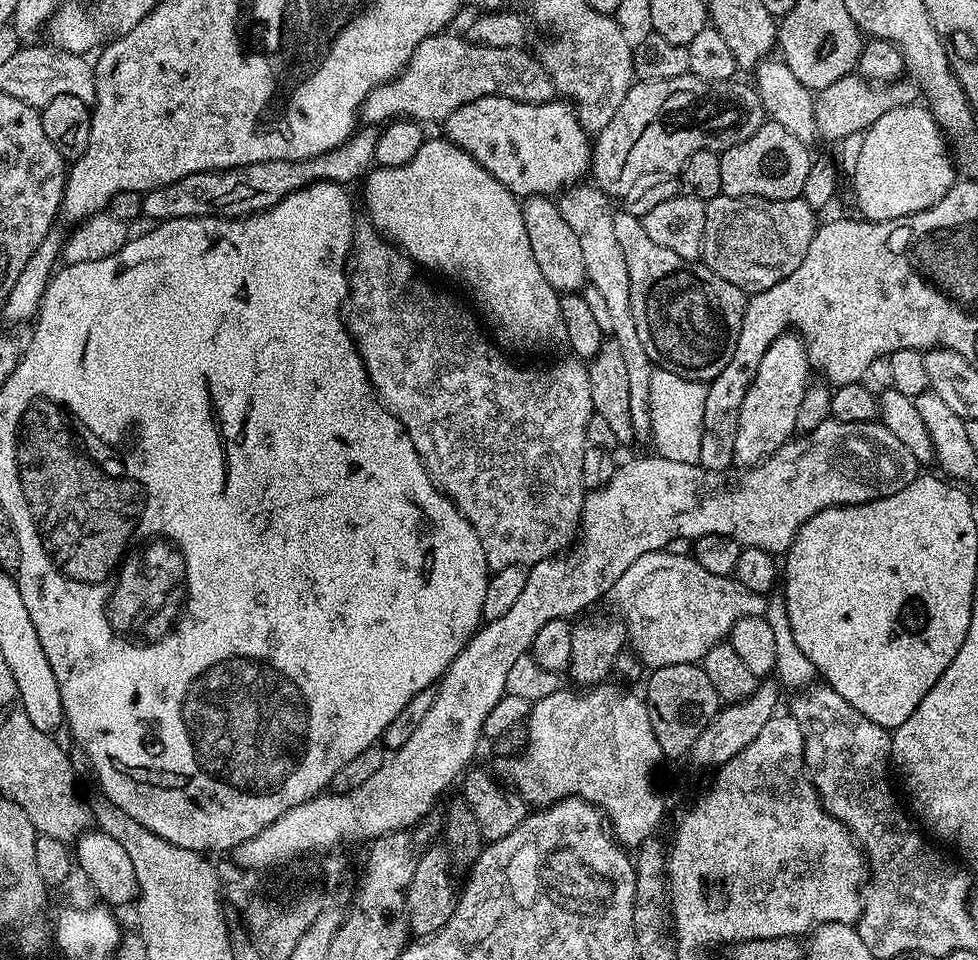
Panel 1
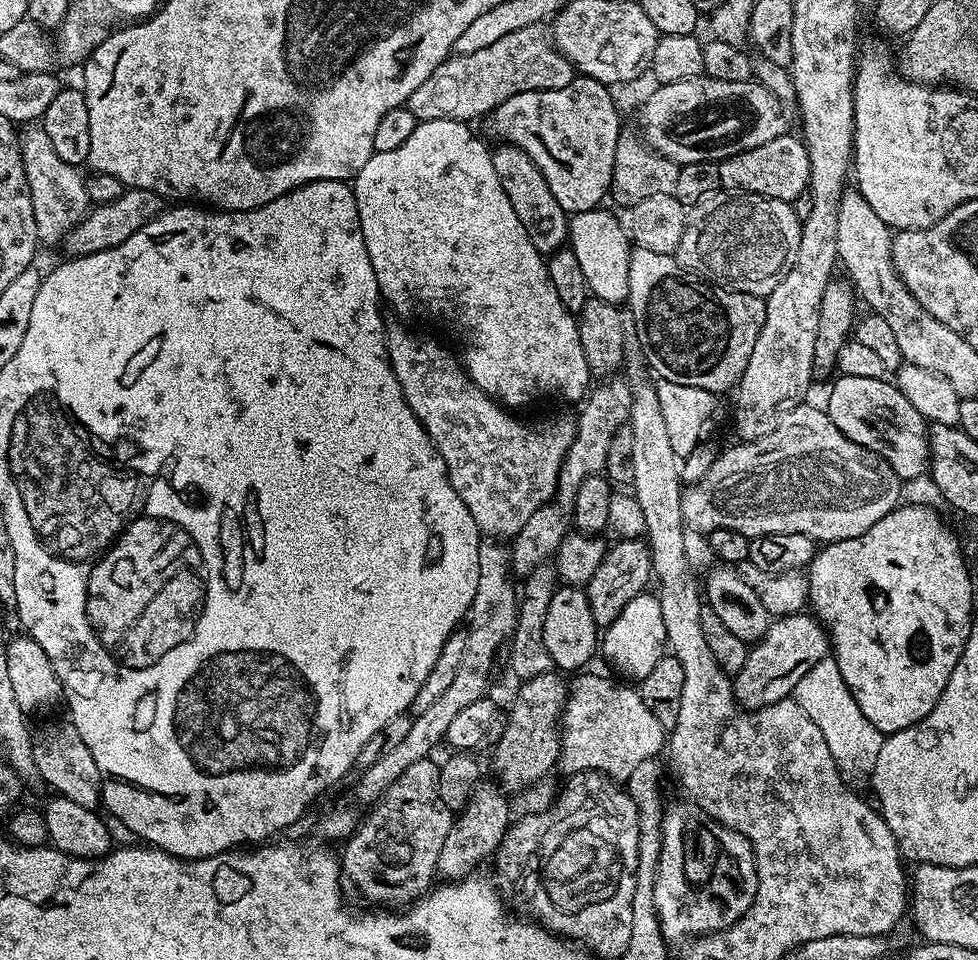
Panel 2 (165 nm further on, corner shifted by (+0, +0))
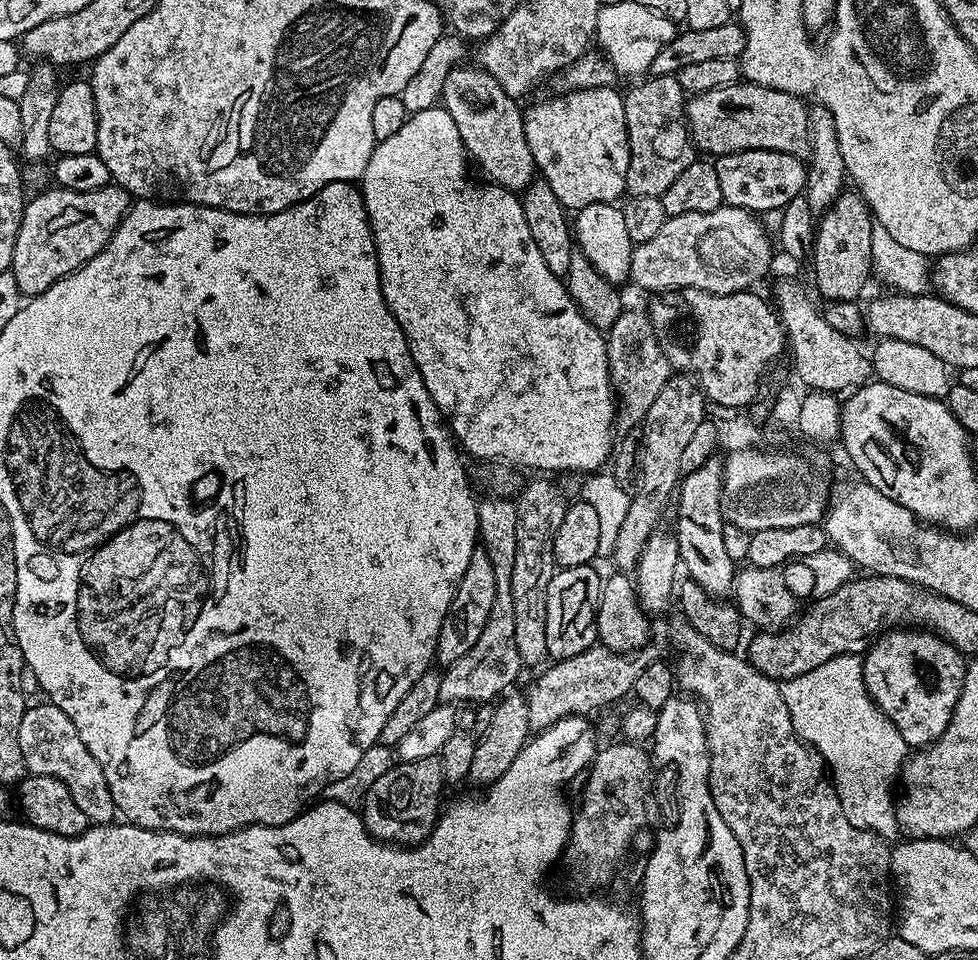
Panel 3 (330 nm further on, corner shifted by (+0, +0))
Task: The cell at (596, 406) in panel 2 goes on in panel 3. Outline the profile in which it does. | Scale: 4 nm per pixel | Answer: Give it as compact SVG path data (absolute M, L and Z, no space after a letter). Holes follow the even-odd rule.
M625 310L618 318L618 322L614 322L614 326L607 329L606 343L608 373L618 401L614 424L621 433L631 432L643 421L644 415L654 403L654 398L658 398L658 393L662 391L662 386L666 386L668 377L673 375L674 369L665 358L664 351L660 349L647 311Z

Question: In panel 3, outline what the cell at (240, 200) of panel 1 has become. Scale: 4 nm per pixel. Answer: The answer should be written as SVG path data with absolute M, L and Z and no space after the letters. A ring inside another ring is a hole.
M52 186L49 192L33 200L31 197L24 205L10 269L21 294L28 298L42 294L54 282L78 271L110 243L129 207L130 194L119 186L93 192L72 192L69 188Z

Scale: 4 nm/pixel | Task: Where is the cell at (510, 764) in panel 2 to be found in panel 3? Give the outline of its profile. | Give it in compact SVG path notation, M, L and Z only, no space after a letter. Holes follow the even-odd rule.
M649 642L639 652L612 652L603 646L593 646L582 654L574 654L574 658L549 663L543 669L545 672L526 688L529 729L543 730L563 716L587 717L588 712L595 708L604 708L624 695L628 696L633 691L638 674L642 674L648 664L653 664L661 656L659 646Z

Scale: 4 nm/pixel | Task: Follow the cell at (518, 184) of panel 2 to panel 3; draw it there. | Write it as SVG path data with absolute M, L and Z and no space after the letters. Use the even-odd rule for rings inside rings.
M479 66L464 67L452 68L445 78L442 106L450 118L454 118L454 126L458 126L465 153L480 163L481 170L488 175L485 177L507 192L523 193L538 176L534 154L530 154L530 146L526 146L524 112L489 72Z

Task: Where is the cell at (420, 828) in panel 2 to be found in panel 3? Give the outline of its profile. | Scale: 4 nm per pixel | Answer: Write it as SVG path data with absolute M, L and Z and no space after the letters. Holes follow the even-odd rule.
M439 755L400 762L386 770L365 794L362 815L374 840L397 846L415 846L432 835L440 819L440 791L446 788Z

